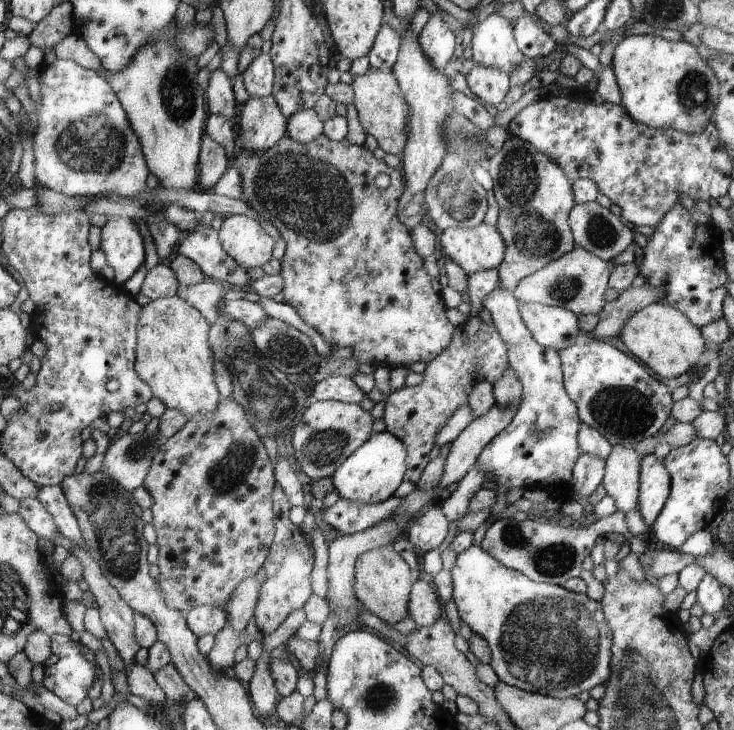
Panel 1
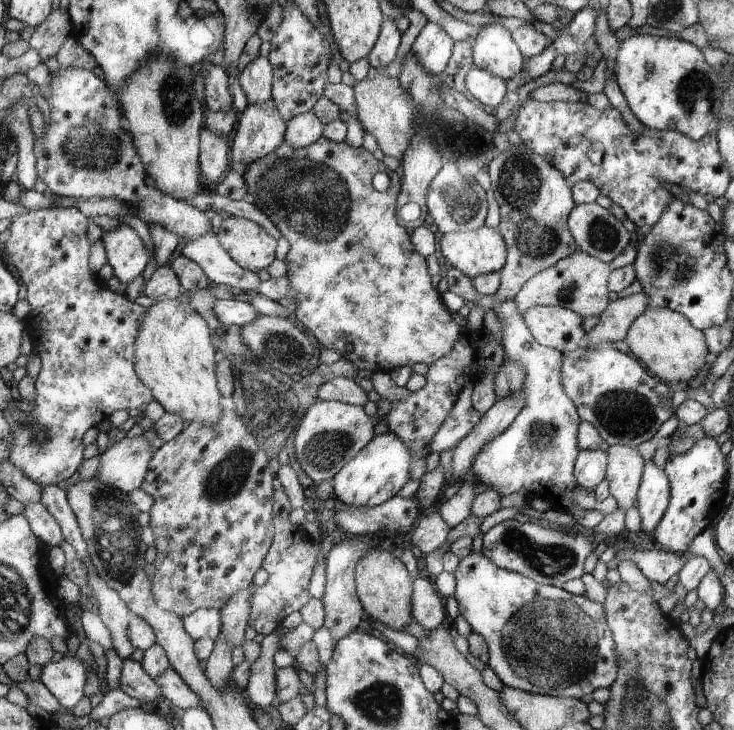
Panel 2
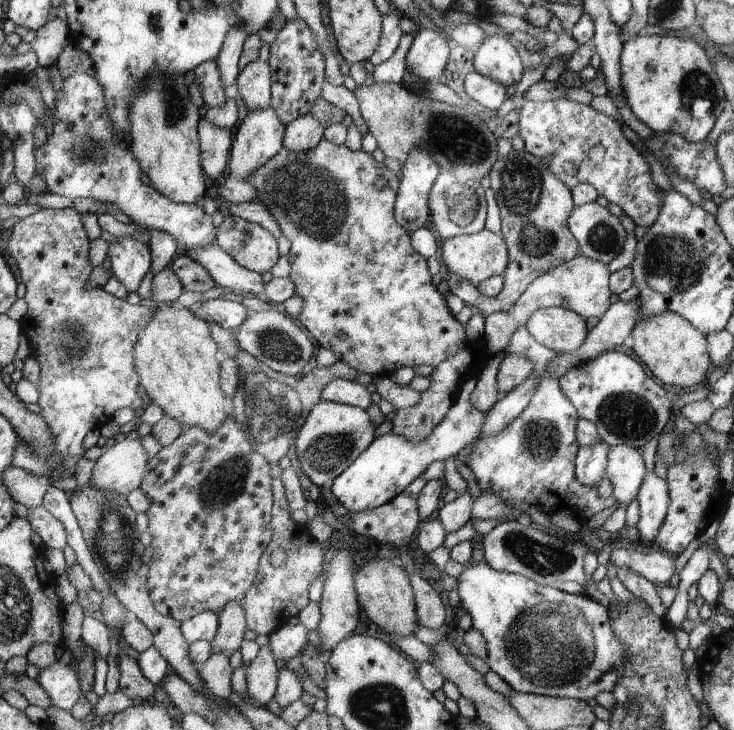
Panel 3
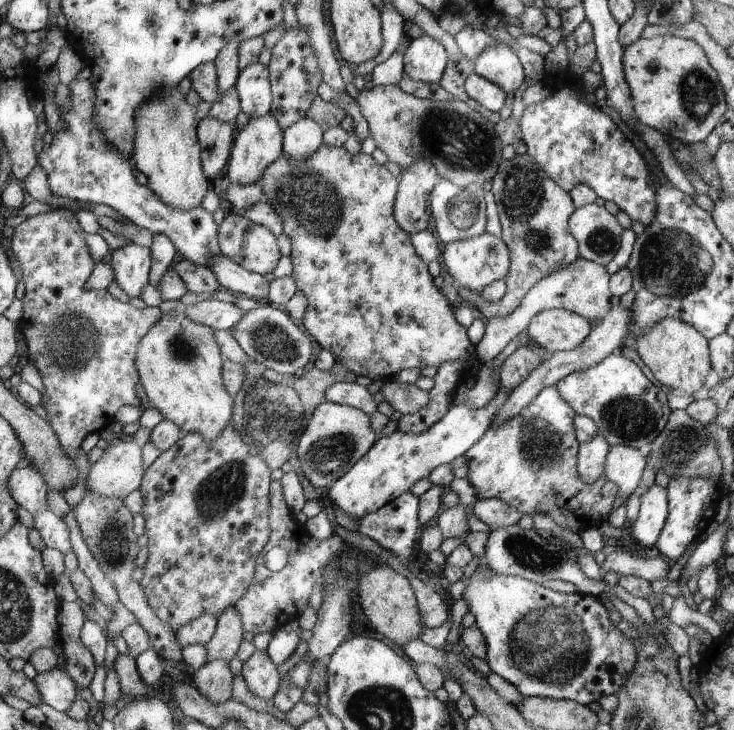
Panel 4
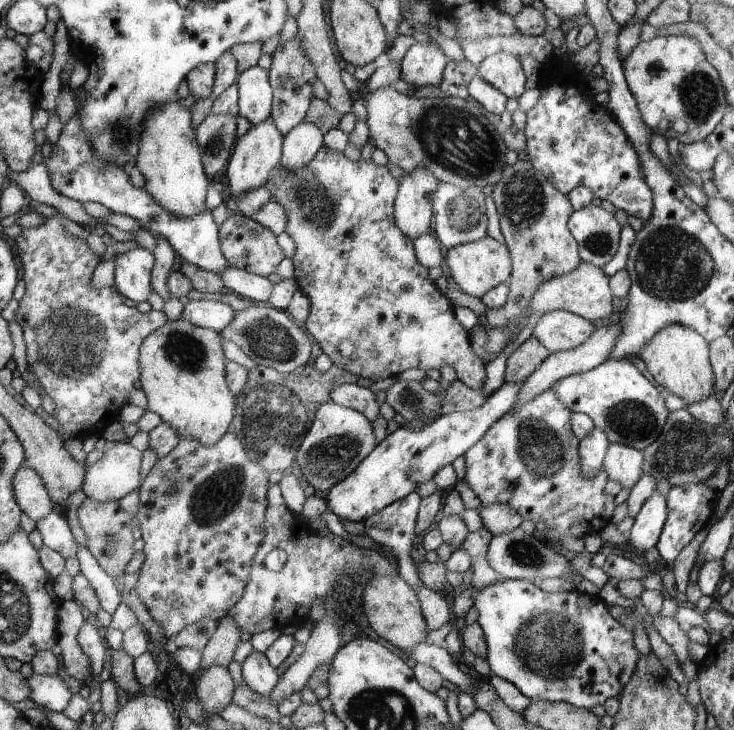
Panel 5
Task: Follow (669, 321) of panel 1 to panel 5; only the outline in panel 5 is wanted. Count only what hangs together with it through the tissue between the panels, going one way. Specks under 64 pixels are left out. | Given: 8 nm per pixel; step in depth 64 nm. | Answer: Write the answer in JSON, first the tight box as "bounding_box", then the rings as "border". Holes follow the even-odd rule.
{"bounding_box":[639,324,712,407],"border":[[[675,324],[668,325],[644,346],[639,357],[660,386],[671,390],[686,402],[686,407],[706,401],[712,394],[711,360],[708,360],[707,339],[694,329]]]}

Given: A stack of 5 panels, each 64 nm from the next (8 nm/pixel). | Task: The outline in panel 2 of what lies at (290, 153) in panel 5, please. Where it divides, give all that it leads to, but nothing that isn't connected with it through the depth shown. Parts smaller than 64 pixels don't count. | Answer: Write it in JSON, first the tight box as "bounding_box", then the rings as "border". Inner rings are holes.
{"bounding_box":[284,110,324,148],"border":[[[310,110],[307,113],[296,115],[287,121],[287,132],[284,141],[293,147],[306,148],[323,136],[324,125]]]}

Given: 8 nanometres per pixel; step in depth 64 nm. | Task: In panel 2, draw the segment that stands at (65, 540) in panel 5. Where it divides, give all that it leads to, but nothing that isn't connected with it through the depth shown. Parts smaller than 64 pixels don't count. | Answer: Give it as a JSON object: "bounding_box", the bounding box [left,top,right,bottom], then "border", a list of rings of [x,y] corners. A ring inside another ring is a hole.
{"bounding_box":[23,502,65,548],"border":[[[41,502],[25,505],[23,514],[28,518],[40,540],[46,542],[50,548],[59,547],[62,540],[65,540],[58,521]]]}

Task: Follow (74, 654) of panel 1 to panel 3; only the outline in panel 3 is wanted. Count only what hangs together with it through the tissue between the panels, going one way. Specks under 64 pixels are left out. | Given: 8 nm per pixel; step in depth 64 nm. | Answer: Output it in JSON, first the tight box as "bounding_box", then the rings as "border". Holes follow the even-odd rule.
{"bounding_box":[36,661,83,711],"border":[[[59,661],[42,669],[36,680],[58,710],[70,711],[83,693],[75,670]]]}

